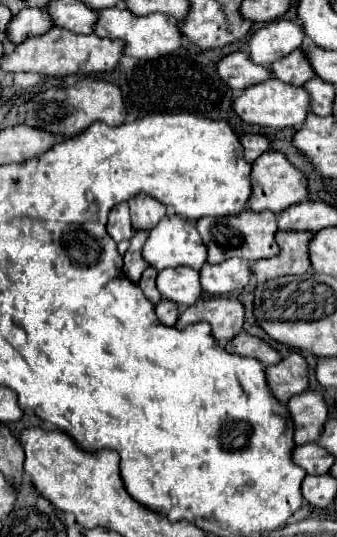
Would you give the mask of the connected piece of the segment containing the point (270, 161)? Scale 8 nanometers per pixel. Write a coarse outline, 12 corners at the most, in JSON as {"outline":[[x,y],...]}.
{"outline":[[281,152],[251,164],[251,212],[305,200],[307,180]]}

